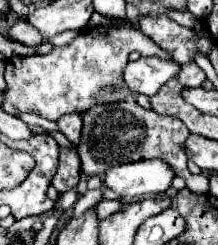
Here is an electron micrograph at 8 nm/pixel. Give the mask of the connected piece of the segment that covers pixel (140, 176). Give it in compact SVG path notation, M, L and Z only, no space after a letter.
M147 159L111 167L111 171L105 171L103 185L121 197L135 197L169 189L173 177L175 175L165 161Z

